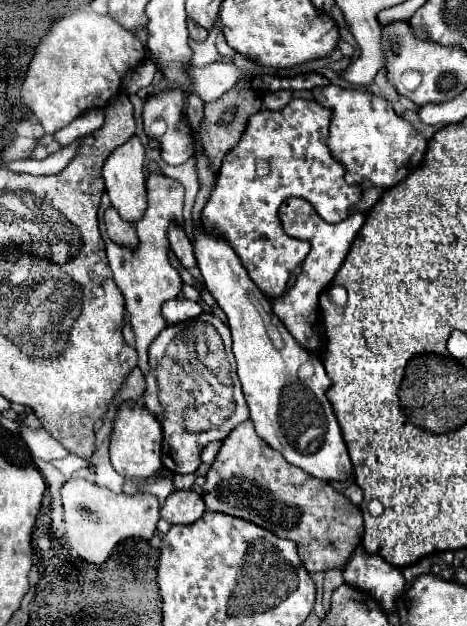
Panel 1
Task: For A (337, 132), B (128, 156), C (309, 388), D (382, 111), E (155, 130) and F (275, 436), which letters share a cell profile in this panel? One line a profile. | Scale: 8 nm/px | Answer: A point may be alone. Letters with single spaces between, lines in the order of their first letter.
A D
B
C F
E

